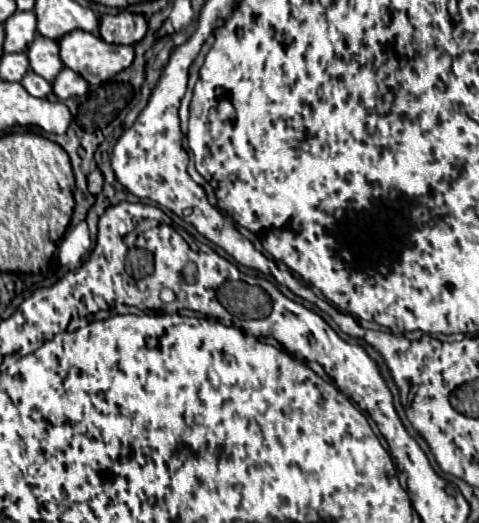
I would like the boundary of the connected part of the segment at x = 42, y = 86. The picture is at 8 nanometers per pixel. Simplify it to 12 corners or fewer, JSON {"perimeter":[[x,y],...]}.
{"perimeter":[[32,70],[26,72],[22,84],[32,96],[46,98],[52,84]]}

